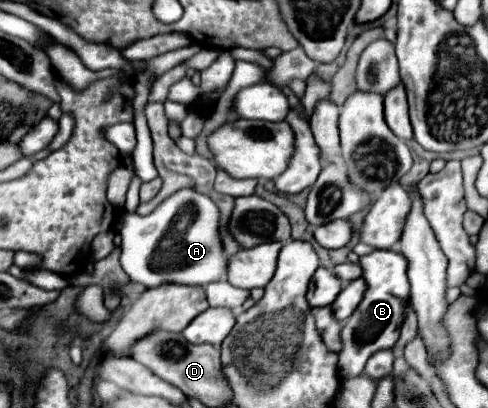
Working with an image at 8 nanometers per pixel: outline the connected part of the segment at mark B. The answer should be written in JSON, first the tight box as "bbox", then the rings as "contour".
{"bbox":[340,250,410,378],"contour":[[[372,250],[370,254],[360,258],[360,266],[364,270],[364,280],[368,284],[368,290],[356,308],[356,312],[350,316],[342,330],[342,342],[344,348],[340,350],[340,376],[354,378],[360,376],[364,370],[366,360],[378,352],[392,348],[400,336],[400,326],[406,318],[408,310],[408,298],[410,298],[410,282],[406,276],[408,270],[408,260],[402,252],[392,252],[392,250]]]}

